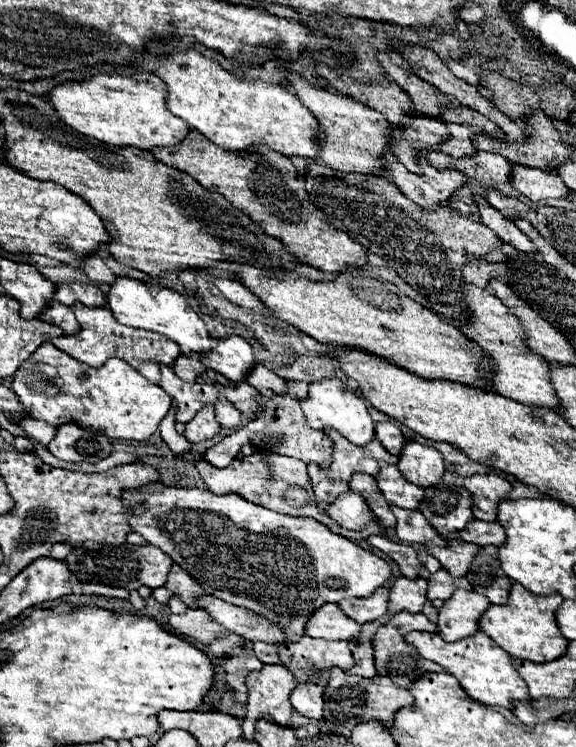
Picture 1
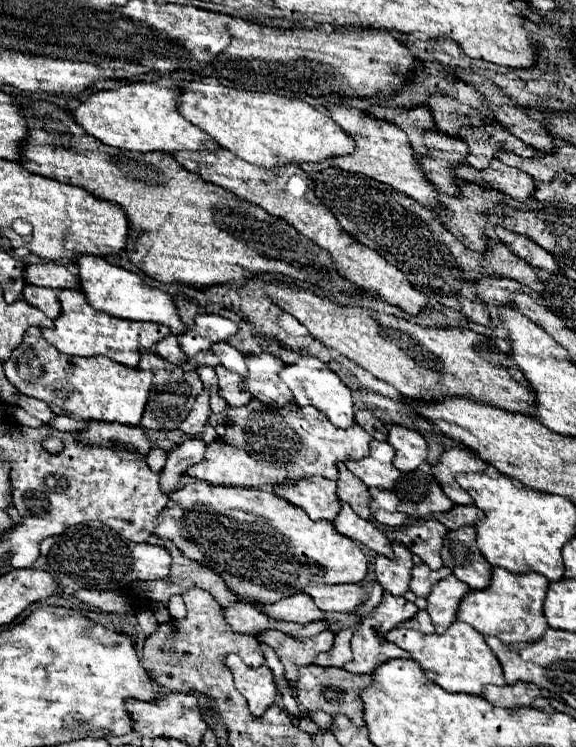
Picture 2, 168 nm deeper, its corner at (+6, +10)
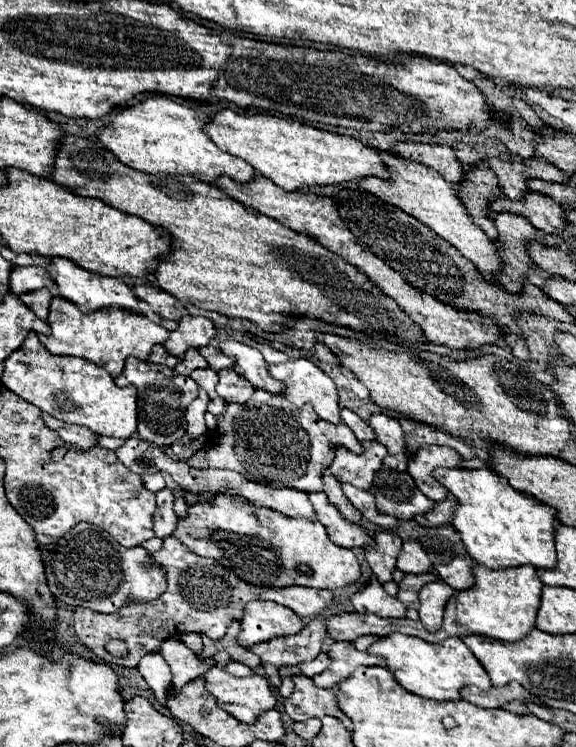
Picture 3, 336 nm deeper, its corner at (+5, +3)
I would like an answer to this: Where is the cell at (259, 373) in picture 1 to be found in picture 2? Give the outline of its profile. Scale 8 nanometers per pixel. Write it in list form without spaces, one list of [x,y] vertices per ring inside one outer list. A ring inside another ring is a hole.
[[[217,343],[217,345],[213,345],[213,353],[221,359],[223,367],[227,367],[229,371],[239,373],[241,377],[247,377],[247,365],[245,365],[247,355],[245,353],[241,353],[239,349],[231,347],[229,343]]]

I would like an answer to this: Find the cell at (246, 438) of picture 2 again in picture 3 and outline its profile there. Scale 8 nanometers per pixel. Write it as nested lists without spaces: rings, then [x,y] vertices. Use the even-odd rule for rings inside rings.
[[[256,390],[246,404],[228,404],[216,430],[210,432],[206,444],[190,458],[188,464],[198,470],[234,470],[256,484],[272,488],[314,492],[322,490],[322,472],[334,460],[336,444],[342,444],[352,452],[362,452],[360,442],[346,424],[330,424],[316,416],[314,408],[310,406],[298,408],[284,402],[282,394]]]

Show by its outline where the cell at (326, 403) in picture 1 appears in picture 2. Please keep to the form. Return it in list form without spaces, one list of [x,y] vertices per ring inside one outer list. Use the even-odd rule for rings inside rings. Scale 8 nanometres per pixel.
[[[301,357],[297,363],[287,365],[279,373],[279,377],[291,389],[297,405],[301,405],[301,407],[307,407],[307,405],[317,407],[319,411],[323,411],[329,417],[329,421],[335,427],[341,427],[341,429],[347,429],[349,425],[355,423],[355,403],[353,403],[351,389],[329,367],[325,367],[325,365],[319,367],[317,357]]]

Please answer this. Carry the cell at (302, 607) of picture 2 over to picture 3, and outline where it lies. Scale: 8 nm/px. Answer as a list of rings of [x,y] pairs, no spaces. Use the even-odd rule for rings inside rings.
[[[256,600],[246,604],[240,626],[242,630],[238,634],[238,644],[248,648],[262,640],[298,634],[304,622],[286,606]]]

